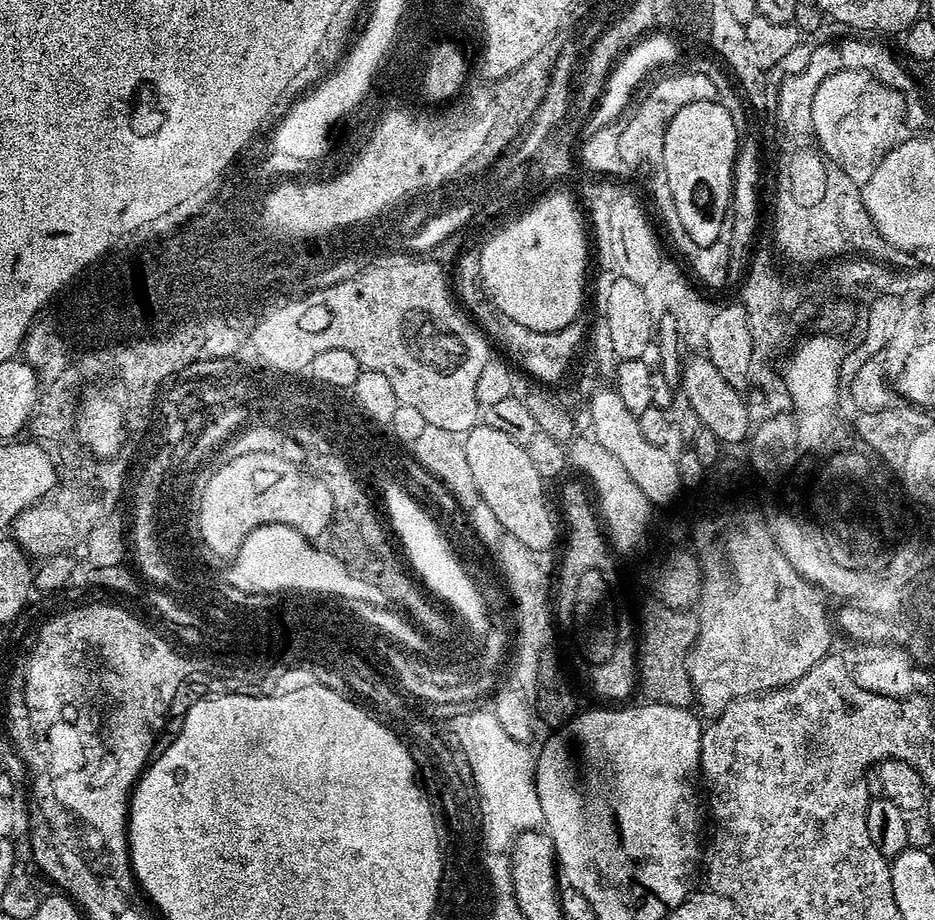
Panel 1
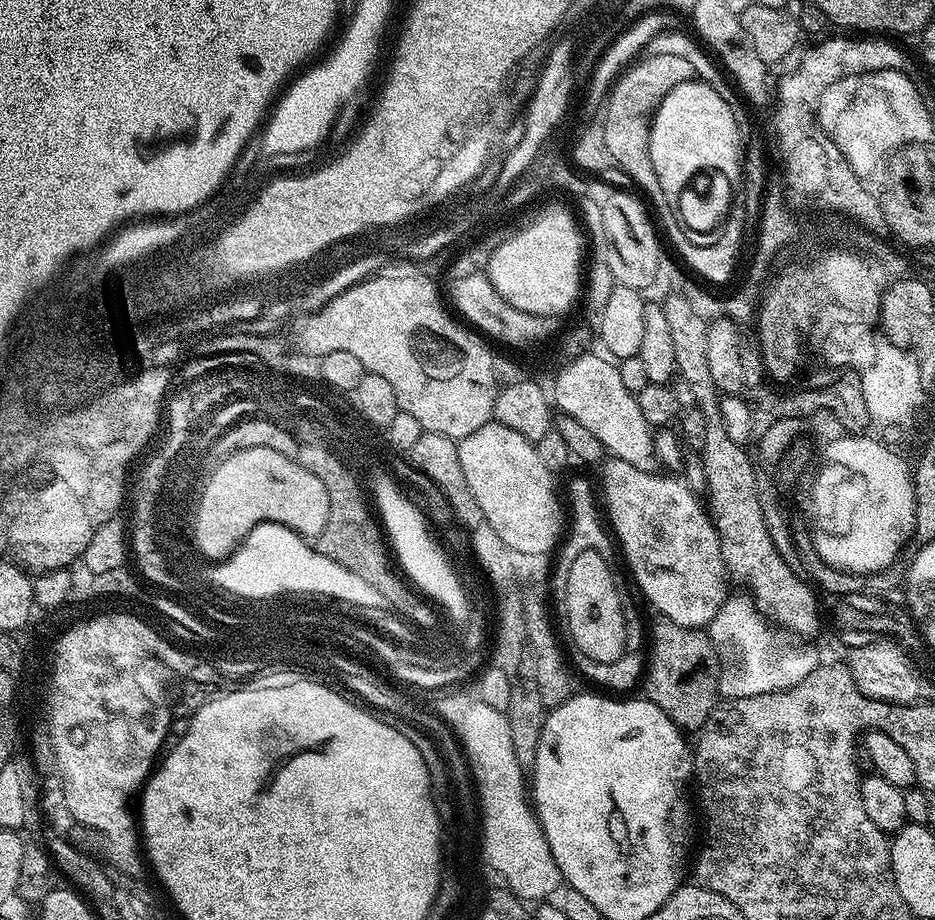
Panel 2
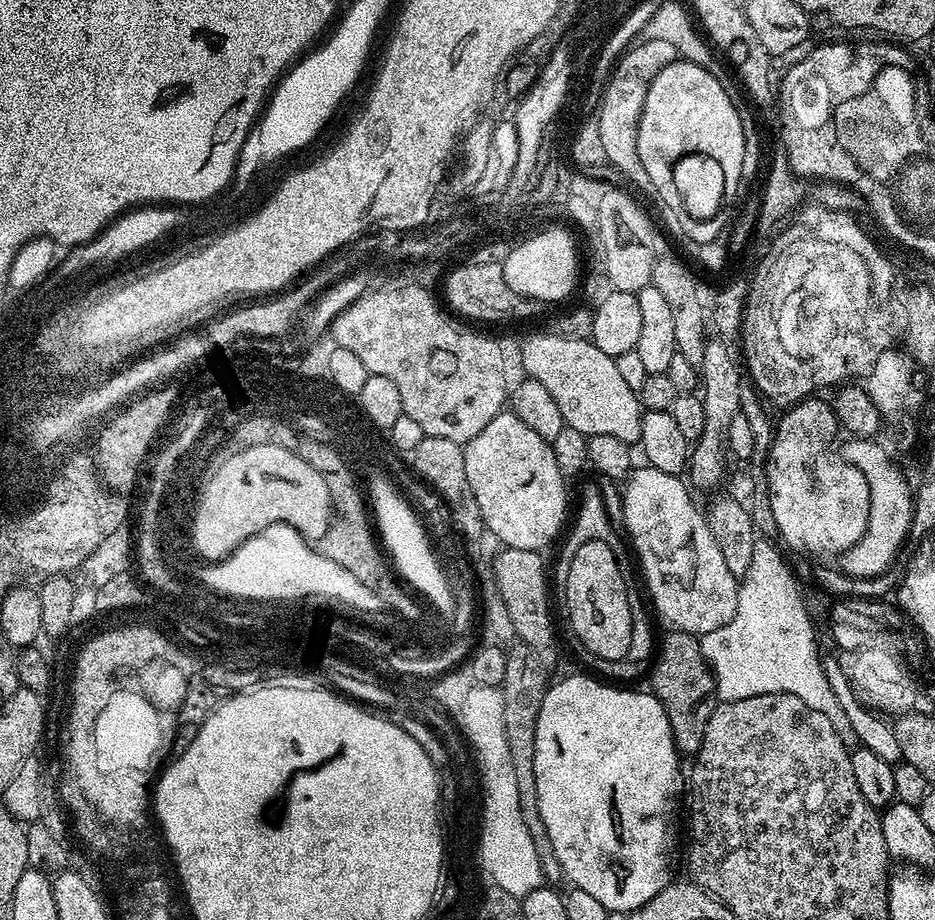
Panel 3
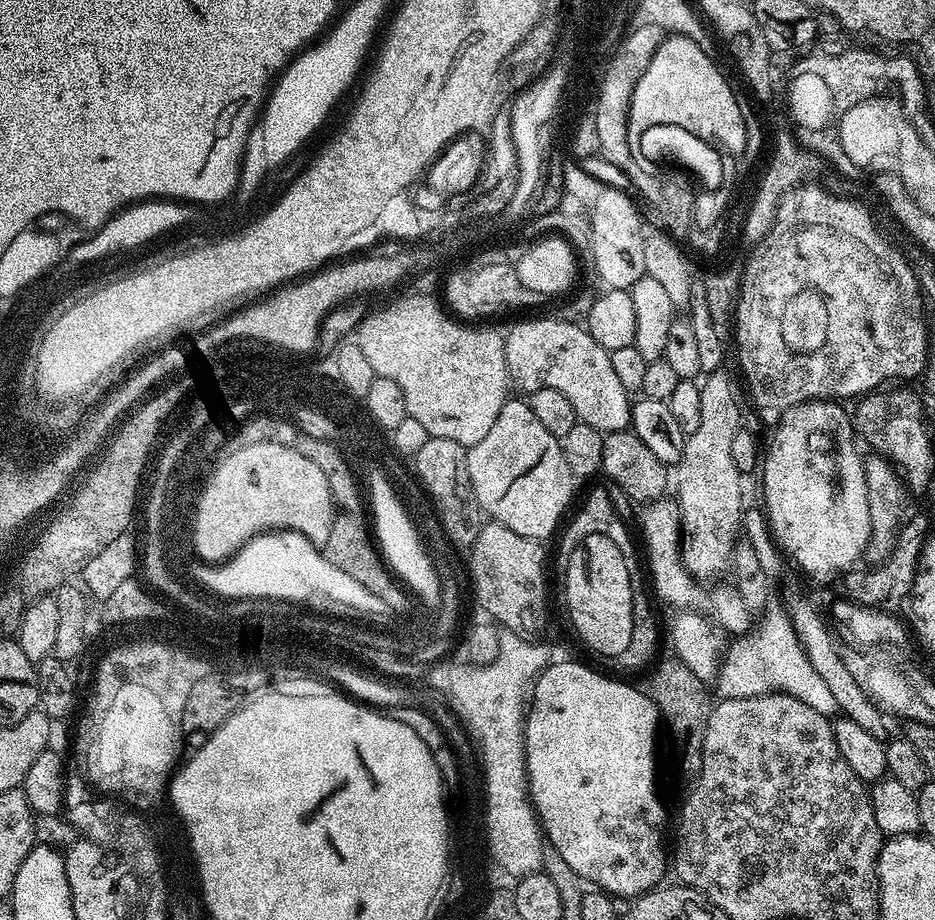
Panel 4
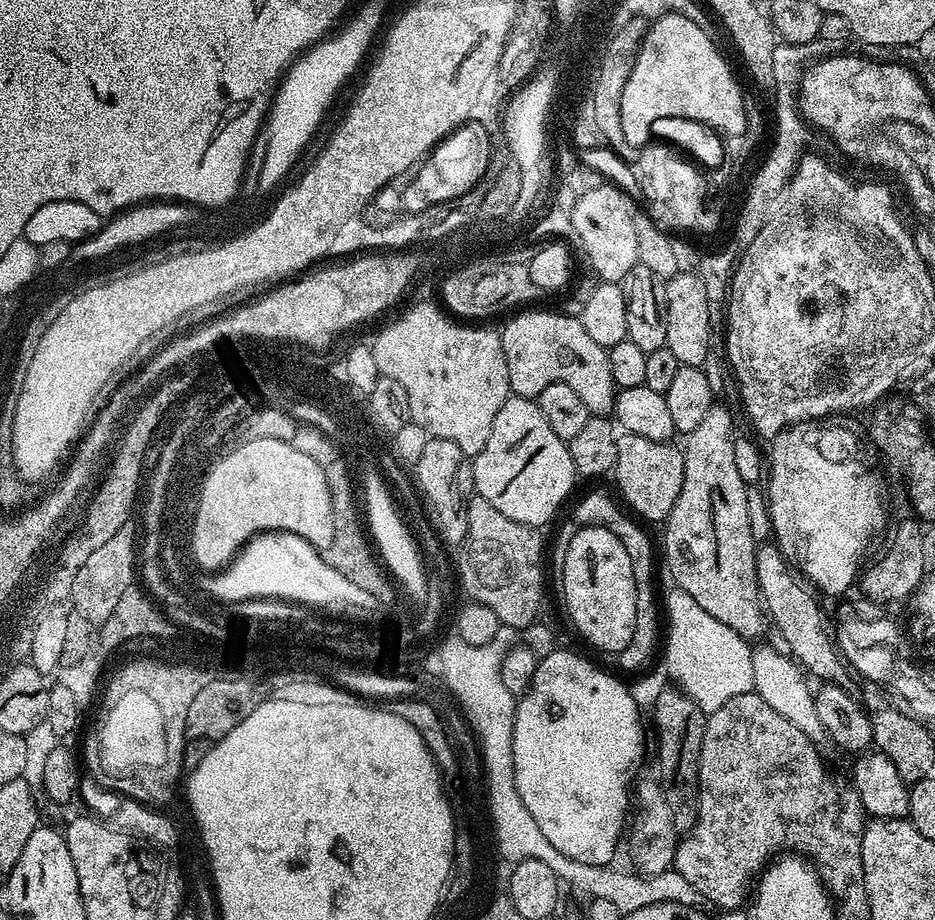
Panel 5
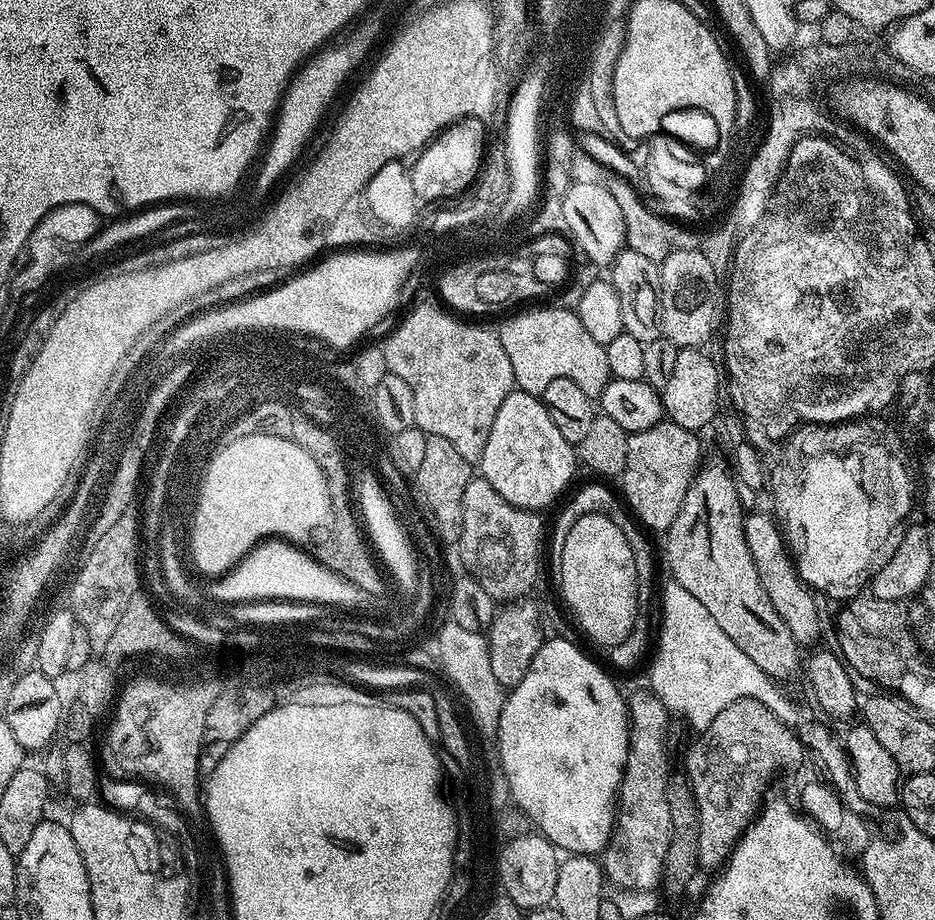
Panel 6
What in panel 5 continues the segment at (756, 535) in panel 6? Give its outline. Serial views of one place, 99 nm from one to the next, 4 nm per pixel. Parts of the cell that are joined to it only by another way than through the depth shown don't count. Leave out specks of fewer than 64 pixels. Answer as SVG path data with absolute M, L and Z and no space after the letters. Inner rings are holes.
M764 542L757 547L756 577L767 619L776 630L782 632L782 637L786 638L786 646L792 660L809 677L817 676L817 681L831 682L851 689L853 685L851 678L848 677L849 665L842 659L829 625L828 628L824 625L819 602L807 592L809 589L798 579L797 573L790 567L788 557L775 543Z

